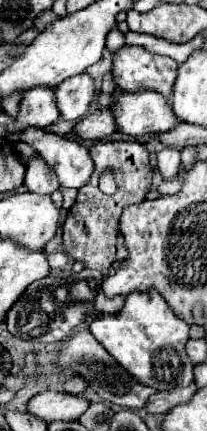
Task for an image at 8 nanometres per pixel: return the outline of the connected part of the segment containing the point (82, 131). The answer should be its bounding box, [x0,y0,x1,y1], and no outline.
[72,108,116,140]

